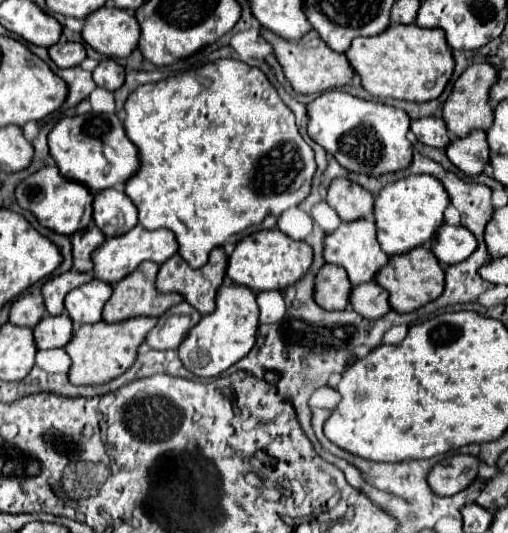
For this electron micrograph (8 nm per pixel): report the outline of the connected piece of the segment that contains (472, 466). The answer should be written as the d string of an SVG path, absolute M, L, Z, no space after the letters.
M456 454L434 464L434 468L428 474L428 486L438 496L452 496L464 490L476 478L476 470L478 458Z

